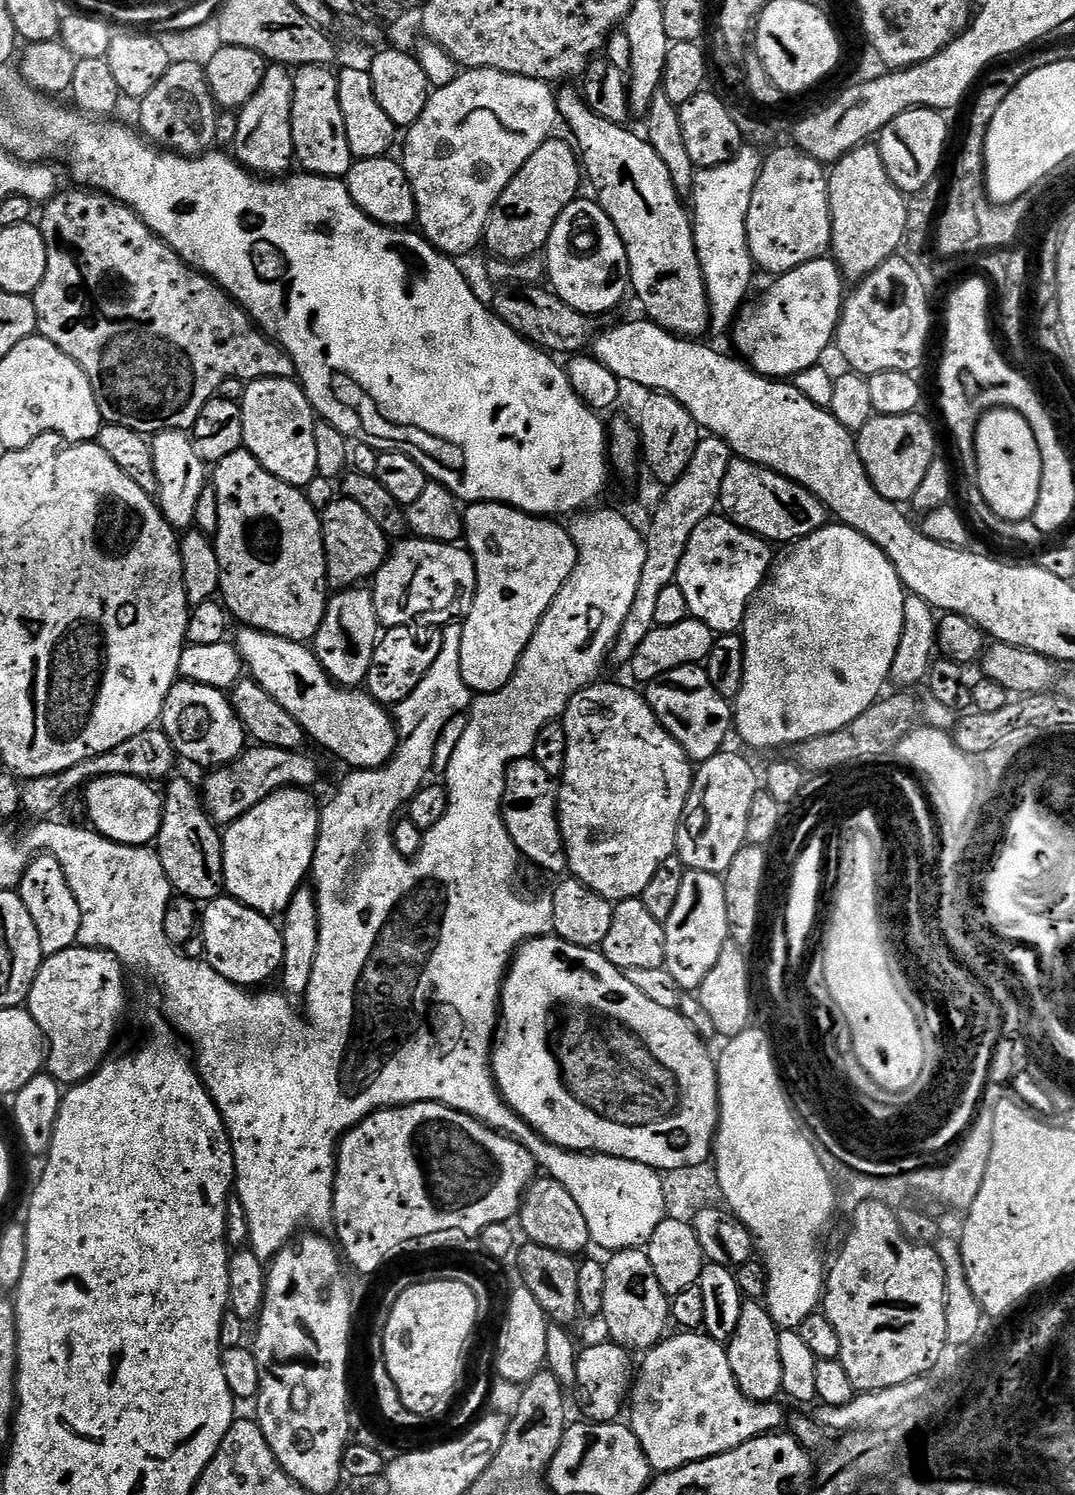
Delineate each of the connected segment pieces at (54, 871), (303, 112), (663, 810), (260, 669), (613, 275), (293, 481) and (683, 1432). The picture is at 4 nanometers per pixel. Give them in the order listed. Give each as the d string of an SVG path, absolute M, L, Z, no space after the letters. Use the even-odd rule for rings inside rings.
M47 854L33 856L28 869L22 874L18 891L22 906L26 906L34 922L34 930L38 930L38 942L45 958L77 947L82 910L78 910L78 898L74 898L74 890L70 890L70 882L66 882L66 870L62 870L58 858Z
M305 64L295 69L292 81L294 82L294 106L292 107L292 133L294 134L294 160L301 164L305 173L314 176L347 177L352 169L354 157L350 150L350 142L346 142L346 122L342 122L342 106L338 106L337 73L331 72L331 67L323 64Z
M593 682L581 692L575 692L570 698L568 708L565 710L562 723L566 730L566 766L563 776L558 780L558 795L556 798L556 813L560 823L562 842L568 859L567 871L577 880L581 880L590 890L602 894L602 898L613 902L622 900L635 900L644 893L650 878L666 858L670 858L676 850L676 835L680 829L680 820L684 816L684 807L688 801L688 795L692 789L692 777L694 775L693 761L689 760L686 750L678 746L676 739L660 725L660 720L654 714L654 710L648 701L635 687L623 688L620 684L600 684Z
M247 626L239 629L241 632L234 637L234 643L237 650L240 651L240 656L245 662L247 671L250 673L251 679L258 682L258 686L262 686L262 690L266 690L266 694L270 694L270 698L274 698L282 706L282 710L286 710L292 717L297 720L299 724L304 727L305 737L309 741L317 740L322 747L328 752L333 752L338 759L344 764L349 764L347 767L352 770L359 770L362 768L380 768L387 760L391 758L396 749L397 735L396 735L396 722L393 713L389 711L385 705L379 704L373 696L368 695L367 691L364 690L353 690L350 688L343 687L332 680L328 675L324 673L324 667L318 662L315 651L307 643L299 640L287 640L286 638L278 638L274 634L269 632L259 632L257 628L249 628Z
M584 199L566 206L558 222L554 222L546 249L546 276L552 279L551 291L561 296L573 313L600 314L596 312L618 307L620 299L629 295L628 259L614 222L610 222L599 202Z
M295 379L253 380L245 387L244 396L239 405L242 410L244 448L266 471L274 474L274 478L303 490L315 478L318 470L318 457L314 446L314 426L318 423L318 417L312 411L312 403L306 398L303 388Z
M696 1330L673 1334L676 1335L665 1337L643 1355L645 1358L641 1368L639 1365L628 1397L629 1428L638 1438L653 1471L660 1474L673 1472L695 1461L726 1453L755 1437L769 1435L783 1427L786 1415L779 1401L762 1404L741 1394L730 1368L727 1347L721 1341Z

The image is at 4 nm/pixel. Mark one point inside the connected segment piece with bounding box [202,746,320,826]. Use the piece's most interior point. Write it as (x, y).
(230, 791)

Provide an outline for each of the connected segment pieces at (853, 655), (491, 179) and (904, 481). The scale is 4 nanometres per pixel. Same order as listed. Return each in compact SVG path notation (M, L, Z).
M839 522L825 523L814 534L805 536L803 540L795 541L787 549L784 557L775 561L774 567L768 574L764 585L752 596L748 604L748 612L744 615L744 681L742 690L734 701L734 732L740 735L752 748L784 748L807 742L808 739L818 738L819 735L830 734L842 730L854 722L873 703L881 699L884 683L890 680L890 666L894 662L894 654L898 650L898 642L902 638L902 622L904 621L904 598L906 589L890 558L868 536L858 534L850 526Z
M473 68L461 71L450 83L429 95L418 122L405 133L404 154L400 161L414 190L417 227L436 251L461 258L481 245L489 215L503 190L527 158L551 137L551 131L558 124L555 93L545 80L493 68Z
M916 412L897 416L876 414L856 436L856 449L874 490L878 490L882 498L893 500L898 505L911 501L914 490L918 490L922 478L926 478L926 470L930 470L930 462L938 456L932 424L920 415Z

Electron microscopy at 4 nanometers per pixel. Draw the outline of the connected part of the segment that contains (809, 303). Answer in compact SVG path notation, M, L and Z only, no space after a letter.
M832 258L811 260L784 275L775 277L773 284L764 292L761 300L753 299L740 309L735 324L730 329L730 337L736 343L735 351L750 365L759 376L771 376L773 380L787 381L802 370L810 370L821 363L827 348L834 344L836 328L840 325L840 313L844 310L846 288L845 277L840 265Z

